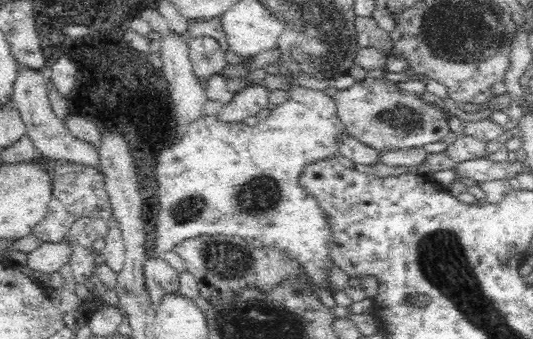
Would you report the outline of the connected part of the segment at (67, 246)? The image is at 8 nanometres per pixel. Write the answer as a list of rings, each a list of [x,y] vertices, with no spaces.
[[[68,239],[63,242],[41,243],[32,252],[26,254],[24,263],[32,271],[52,274],[59,272],[61,266],[70,261],[72,252],[73,249]]]

